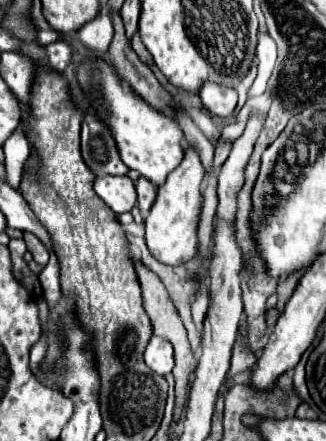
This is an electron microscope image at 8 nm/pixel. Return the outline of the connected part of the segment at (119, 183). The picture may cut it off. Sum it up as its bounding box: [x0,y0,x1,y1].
[94,176,136,214]

